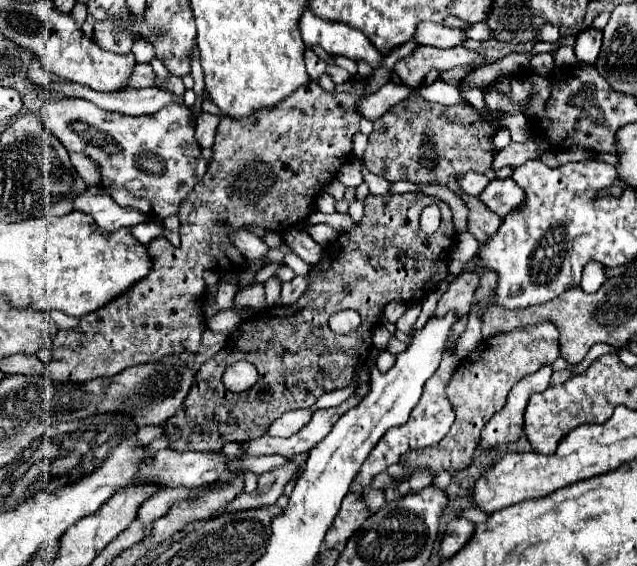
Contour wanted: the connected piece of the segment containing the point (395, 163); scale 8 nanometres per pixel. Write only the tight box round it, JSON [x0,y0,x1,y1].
[366,90,504,244]

